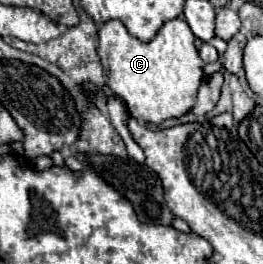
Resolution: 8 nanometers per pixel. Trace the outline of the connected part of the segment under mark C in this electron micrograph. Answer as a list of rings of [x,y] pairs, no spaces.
[[[184,18],[168,20],[150,42],[140,42],[138,38],[130,36],[120,20],[108,20],[98,30],[98,56],[108,78],[106,86],[126,104],[130,116],[134,118],[140,118],[148,124],[160,124],[168,118],[180,118],[196,102],[196,92],[204,78],[204,60],[198,56],[198,50],[194,46],[194,34],[190,34],[190,26],[186,26]]]

